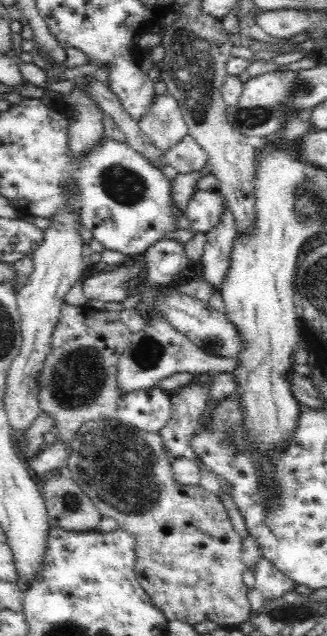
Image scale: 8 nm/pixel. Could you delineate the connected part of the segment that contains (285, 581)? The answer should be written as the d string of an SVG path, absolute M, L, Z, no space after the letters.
M260 558L251 570L256 578L255 589L260 592L265 602L278 599L286 592L294 590L295 583L265 558Z

